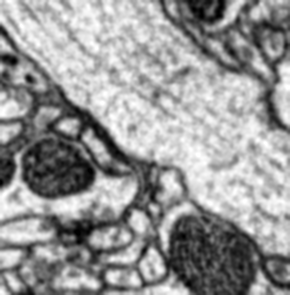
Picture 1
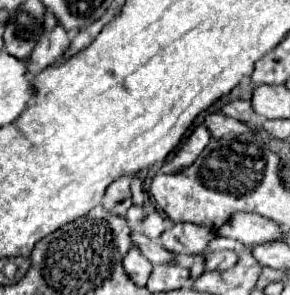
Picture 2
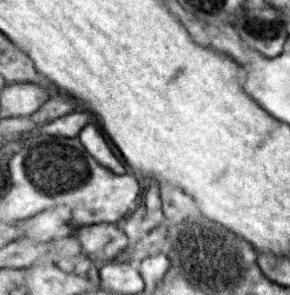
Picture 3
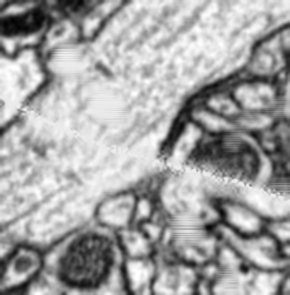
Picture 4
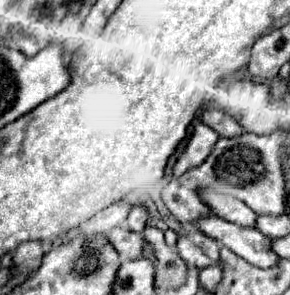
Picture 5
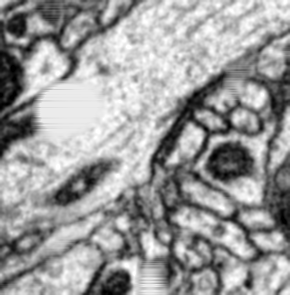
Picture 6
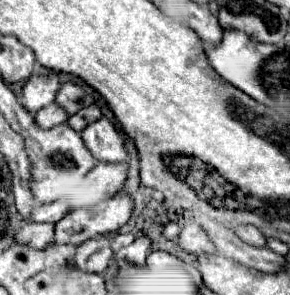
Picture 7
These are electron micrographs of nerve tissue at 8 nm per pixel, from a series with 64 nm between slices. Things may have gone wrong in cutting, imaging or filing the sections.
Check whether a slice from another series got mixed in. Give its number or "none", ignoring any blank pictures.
none

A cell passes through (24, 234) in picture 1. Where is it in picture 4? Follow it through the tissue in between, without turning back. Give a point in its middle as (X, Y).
(238, 217)

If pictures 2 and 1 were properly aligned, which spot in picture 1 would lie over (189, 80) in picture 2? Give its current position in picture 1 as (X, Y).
(100, 80)

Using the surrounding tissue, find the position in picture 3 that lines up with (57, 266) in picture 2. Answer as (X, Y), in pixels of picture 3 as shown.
(232, 266)

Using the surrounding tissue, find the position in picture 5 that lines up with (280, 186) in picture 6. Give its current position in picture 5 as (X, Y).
(288, 188)

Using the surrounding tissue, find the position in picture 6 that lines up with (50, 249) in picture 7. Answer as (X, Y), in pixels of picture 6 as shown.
(239, 249)

